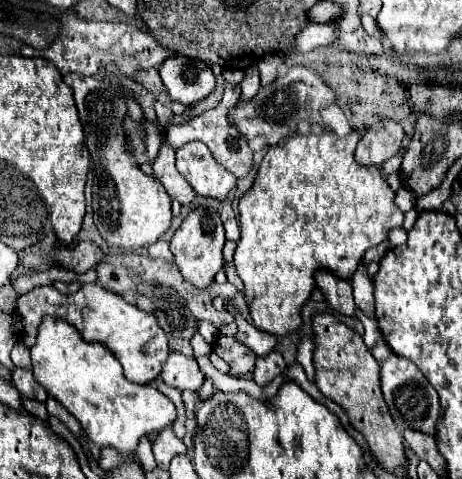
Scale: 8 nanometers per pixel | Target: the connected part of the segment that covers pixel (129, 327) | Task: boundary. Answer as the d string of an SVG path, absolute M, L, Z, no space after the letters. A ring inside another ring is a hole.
M96 283L84 285L74 295L62 295L52 285L36 287L30 293L18 297L16 311L22 317L22 331L18 337L28 349L34 347L36 333L38 333L38 327L44 317L50 315L56 319L66 319L80 331L80 335L86 341L106 343L108 349L116 355L116 359L122 363L124 377L138 385L146 385L152 379L156 379L160 375L162 363L168 359L168 353L170 353L168 339L166 339L164 331L160 329L154 315L140 311L136 305L124 301L124 297L120 297L114 291L108 291Z

